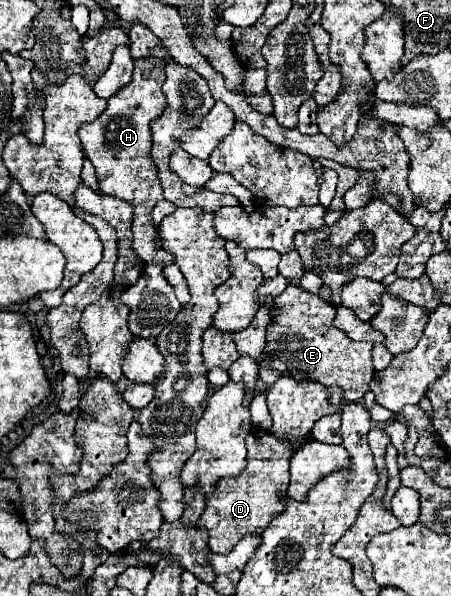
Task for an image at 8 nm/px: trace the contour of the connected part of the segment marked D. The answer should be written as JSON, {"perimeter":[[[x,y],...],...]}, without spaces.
{"perimeter":[[[251,429],[247,435],[247,467],[239,477],[217,483],[197,525],[209,531],[209,547],[213,553],[229,553],[245,533],[261,535],[273,515],[283,511],[279,495],[289,485],[289,459],[293,451],[269,431]]]}

